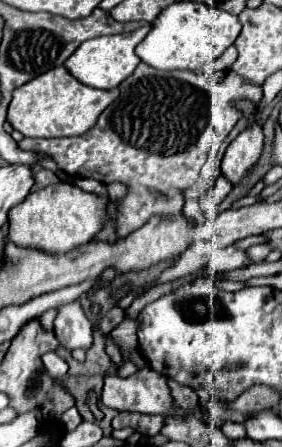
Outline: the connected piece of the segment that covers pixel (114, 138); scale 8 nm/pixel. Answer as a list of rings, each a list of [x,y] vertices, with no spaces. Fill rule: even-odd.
[[[138,64],[134,74],[126,78],[120,86],[120,98],[110,104],[102,116],[98,118],[98,124],[74,138],[24,138],[18,142],[22,150],[32,150],[32,152],[44,152],[52,156],[58,164],[60,170],[64,170],[72,178],[94,178],[102,184],[110,182],[124,182],[130,186],[128,196],[118,204],[120,214],[116,216],[118,220],[118,236],[124,238],[130,232],[138,230],[146,220],[154,214],[160,216],[170,216],[182,212],[184,198],[182,198],[182,188],[188,188],[196,182],[202,164],[206,162],[206,156],[212,148],[218,148],[230,134],[230,130],[236,126],[240,120],[240,112],[234,108],[236,98],[248,98],[254,104],[262,100],[262,88],[252,86],[244,82],[244,78],[236,76],[232,70],[224,72],[158,72],[156,68],[150,68],[148,64]],[[150,188],[160,190],[166,194],[166,198],[156,198],[150,194]]]

